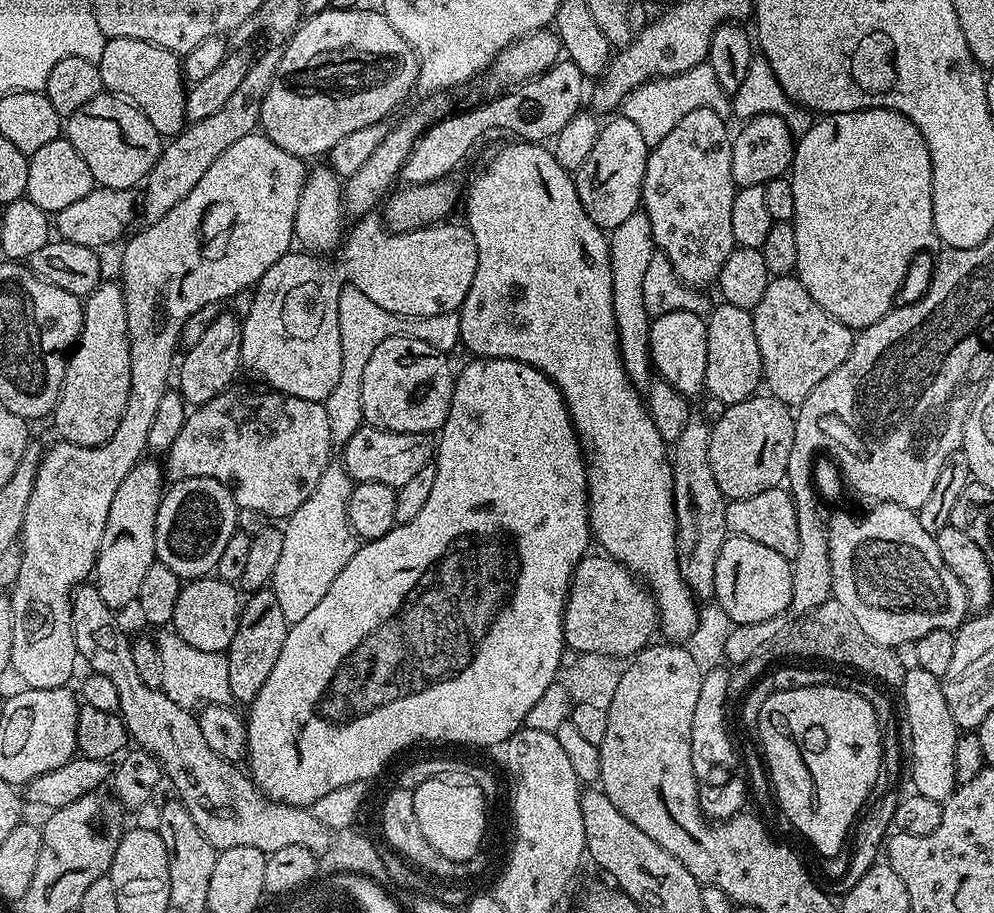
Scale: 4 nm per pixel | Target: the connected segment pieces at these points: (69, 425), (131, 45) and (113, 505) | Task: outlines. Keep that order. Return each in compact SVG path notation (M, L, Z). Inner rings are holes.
M101 282L86 297L83 305L84 321L80 339L68 358L68 365L64 371L64 385L56 403L54 419L57 437L60 440L68 440L72 444L101 444L112 437L114 430L118 430L122 414L126 410L126 398L130 394L130 342L123 287L119 283Z
M108 38L104 41L102 58L99 62L104 92L123 96L141 108L150 118L150 126L161 137L171 138L186 127L186 81L182 60L177 53L149 40L134 38Z
M142 458L122 478L122 486L110 501L110 514L106 514L106 530L102 530L102 542L98 546L94 583L102 602L114 610L121 610L127 604L136 604L138 586L146 578L150 566L156 559L156 519L160 498L166 491L166 477L163 467L149 458Z

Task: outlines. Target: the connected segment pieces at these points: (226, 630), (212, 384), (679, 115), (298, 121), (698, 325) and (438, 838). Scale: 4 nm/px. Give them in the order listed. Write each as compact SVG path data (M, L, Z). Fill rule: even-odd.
M209 574L198 580L187 581L181 587L170 624L187 647L227 653L230 642L234 638L234 630L238 630L241 607L241 593L229 581Z
M228 310L221 311L210 326L206 326L206 334L194 346L190 346L184 353L178 364L178 380L180 385L178 391L184 398L185 404L195 406L210 402L218 394L227 392L233 387L236 375L241 375L242 365L240 355L242 354L242 330L241 321L236 320L228 313Z
M699 64L690 70L680 72L676 76L658 76L655 80L638 86L624 100L622 105L622 114L638 126L642 133L642 138L646 138L648 145L662 142L686 114L693 110L702 110L703 108L713 108L715 112L721 114L727 113L730 108L730 96L718 86L718 78L714 78L714 70L707 64Z
M327 8L324 12L309 15L287 37L274 82L270 82L270 90L266 90L266 98L262 102L259 122L259 127L274 146L282 146L282 150L301 158L331 153L332 147L346 138L346 134L387 121L387 116L408 95L413 95L418 78L414 50L406 38L390 26L383 11L373 8Z
M686 310L662 314L648 326L648 359L655 375L687 398L694 398L704 392L707 329L703 315Z
M431 780L422 782L412 793L414 818L422 830L426 842L454 862L477 859L480 843L484 840L484 827L488 824L488 812L484 809L486 797L482 789L473 784L455 780Z

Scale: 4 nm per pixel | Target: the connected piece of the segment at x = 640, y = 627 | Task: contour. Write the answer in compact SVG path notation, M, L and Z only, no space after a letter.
M585 555L578 561L572 575L572 585L568 587L568 597L564 603L564 643L578 652L596 652L598 655L633 657L647 648L652 636L658 632L658 613L651 592L623 564L607 555Z

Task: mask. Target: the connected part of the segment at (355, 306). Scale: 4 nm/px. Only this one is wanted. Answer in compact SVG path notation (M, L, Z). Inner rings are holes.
M347 283L338 294L338 334L342 342L342 374L338 374L338 386L334 386L334 390L322 403L326 418L330 418L332 443L342 446L365 423L360 397L362 370L366 370L366 362L370 362L370 354L374 354L378 342L382 342L387 336L412 337L448 354L459 345L460 316L459 313L450 312L432 317L404 317L404 324L400 324L400 316L382 310L378 302L370 302L370 298L362 294L362 290Z

